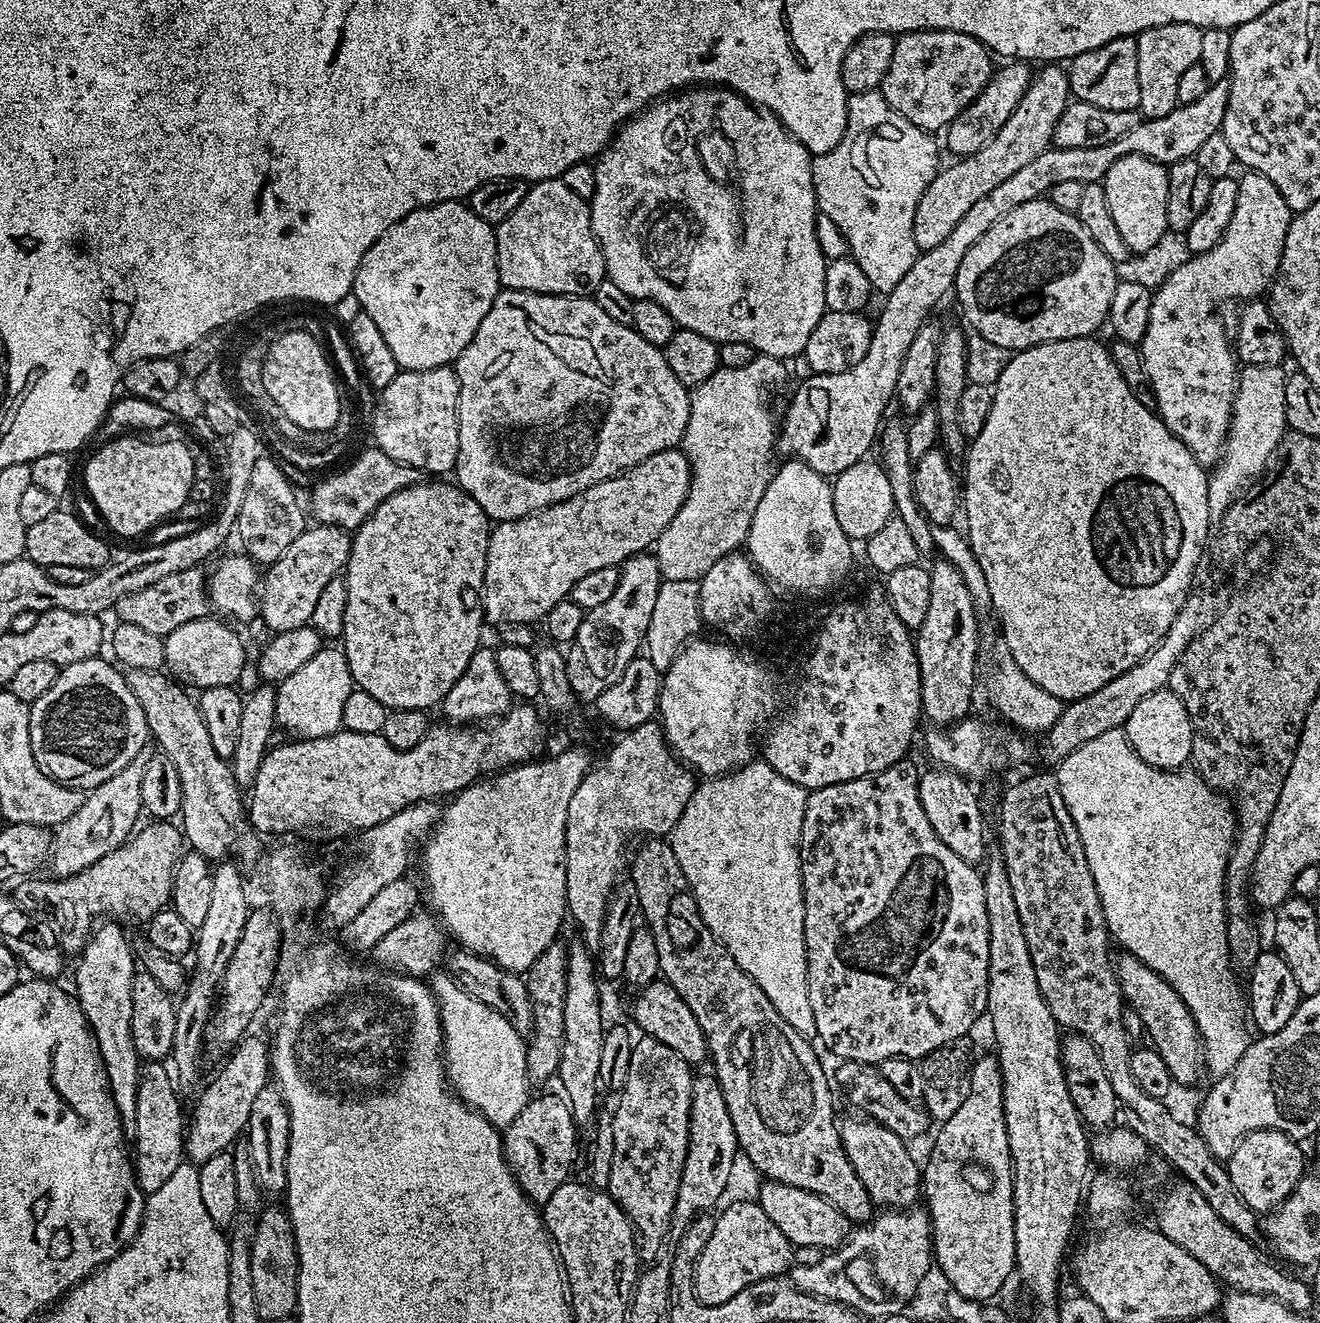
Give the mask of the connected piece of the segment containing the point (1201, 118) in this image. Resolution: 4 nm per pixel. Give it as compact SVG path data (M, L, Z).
M1209 83L1206 94L1202 94L1198 102L1179 105L1166 114L1166 118L1141 119L1134 130L1126 130L1122 138L1114 138L1114 142L1106 142L1106 146L1050 146L1027 166L1010 174L1006 182L994 186L986 198L978 198L978 202L974 202L974 206L970 206L970 210L966 210L966 215L958 221L958 226L950 230L950 235L939 246L934 246L934 250L920 252L914 266L906 270L902 282L898 282L898 286L883 297L884 309L880 317L875 317L870 346L862 362L834 374L809 375L809 380L797 386L784 412L784 425L778 428L779 451L784 451L785 457L801 460L826 478L835 478L865 459L877 443L885 419L884 410L888 403L893 403L906 350L910 350L918 330L929 323L931 316L928 315L939 306L940 299L955 289L958 266L962 266L966 250L970 250L970 246L974 246L974 242L978 242L978 238L982 238L982 234L986 234L986 230L990 230L1002 214L1010 214L1010 210L1014 210L1014 206L1022 206L1022 202L1047 197L1048 191L1058 186L1058 182L1085 185L1103 181L1110 166L1114 166L1118 158L1126 158L1130 154L1145 156L1165 166L1195 157L1198 146L1202 146L1210 134L1221 131L1227 105L1227 83Z

